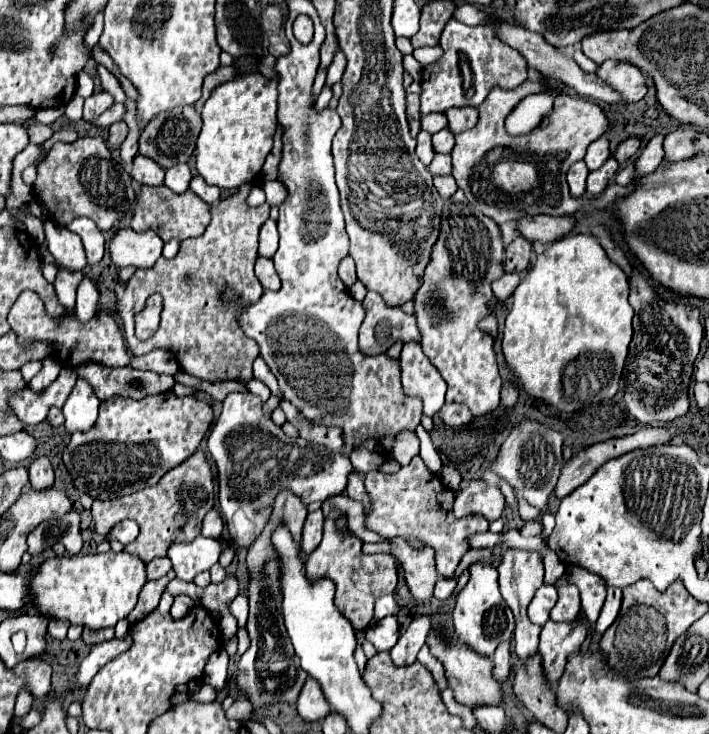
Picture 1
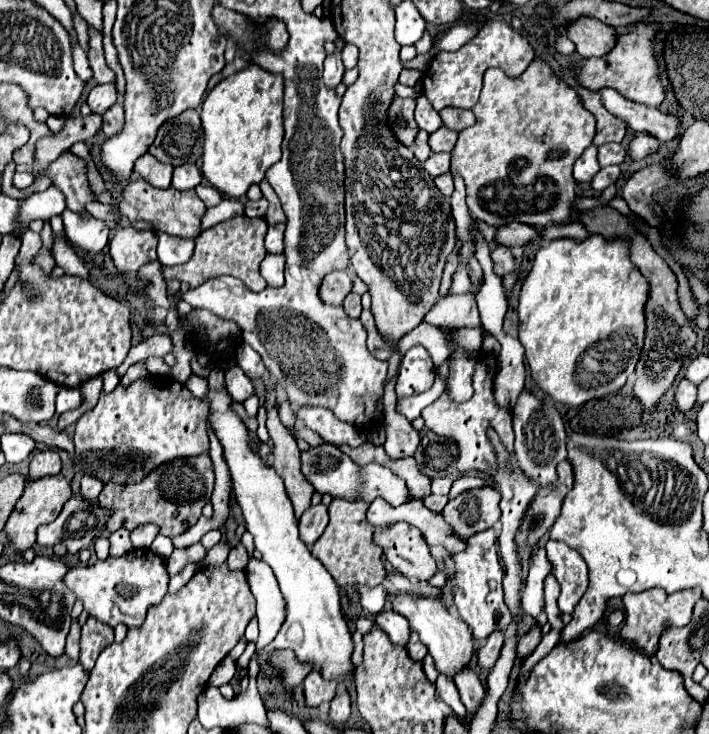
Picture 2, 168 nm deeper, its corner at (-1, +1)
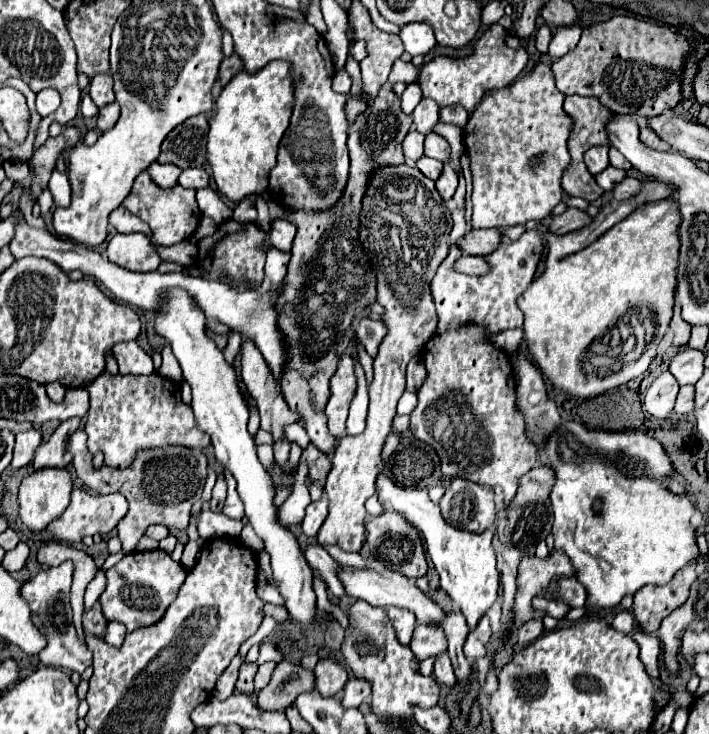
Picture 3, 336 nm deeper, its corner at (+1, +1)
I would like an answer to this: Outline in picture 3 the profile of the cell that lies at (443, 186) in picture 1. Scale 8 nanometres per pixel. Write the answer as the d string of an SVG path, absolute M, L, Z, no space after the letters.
M445 164L445 168L443 168L441 176L437 178L435 186L437 186L439 194L443 196L443 200L449 200L455 194L455 188L457 188L457 174Z

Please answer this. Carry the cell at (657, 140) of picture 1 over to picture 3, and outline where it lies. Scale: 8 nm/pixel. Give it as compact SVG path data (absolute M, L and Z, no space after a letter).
M539 62L511 86L491 90L483 96L465 126L465 150L471 168L471 224L473 228L511 228L529 220L543 220L561 202L561 176L571 164L569 136L573 118L563 110L563 94L555 88L551 66Z

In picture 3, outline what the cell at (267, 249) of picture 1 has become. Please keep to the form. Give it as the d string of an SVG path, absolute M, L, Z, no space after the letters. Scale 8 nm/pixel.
M275 220L269 228L269 242L281 252L289 252L295 238L295 226L287 220Z

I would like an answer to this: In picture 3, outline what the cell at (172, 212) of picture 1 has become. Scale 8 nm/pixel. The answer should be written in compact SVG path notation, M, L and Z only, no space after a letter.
M141 172L133 184L133 190L129 192L129 196L123 200L123 206L139 216L143 222L149 224L151 232L153 232L153 242L155 244L161 244L161 246L173 246L173 244L179 244L183 240L187 240L199 220L201 220L201 214L199 214L199 208L197 208L197 200L195 200L195 190L187 190L187 188L181 188L179 184L173 186L173 188L159 188L147 172Z

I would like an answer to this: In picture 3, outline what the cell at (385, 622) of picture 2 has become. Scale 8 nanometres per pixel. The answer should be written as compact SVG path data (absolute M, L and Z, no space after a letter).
M387 608L387 616L395 628L397 640L401 644L409 644L411 642L411 632L413 632L413 624L415 624L415 614L409 610L399 610L399 608Z

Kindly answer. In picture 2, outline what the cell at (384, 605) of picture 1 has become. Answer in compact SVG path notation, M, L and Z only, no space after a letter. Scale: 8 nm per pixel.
M381 586L375 588L357 588L357 596L359 596L359 604L363 610L367 610L369 614L377 614L383 610L383 604L387 600L387 594Z

